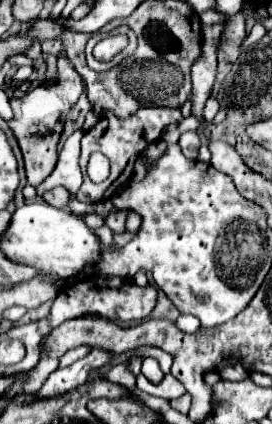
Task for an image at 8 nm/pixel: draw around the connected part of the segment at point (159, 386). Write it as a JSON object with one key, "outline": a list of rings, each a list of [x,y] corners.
{"outline":[[[171,373],[165,375],[165,379],[161,383],[151,383],[147,381],[143,375],[137,377],[137,387],[149,395],[155,395],[155,397],[163,397],[167,401],[173,401],[177,397],[181,397],[185,393],[185,387],[181,381],[177,381]]]}

